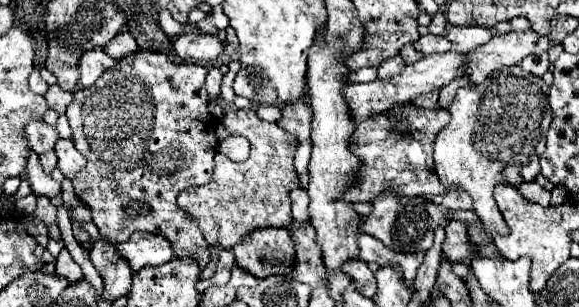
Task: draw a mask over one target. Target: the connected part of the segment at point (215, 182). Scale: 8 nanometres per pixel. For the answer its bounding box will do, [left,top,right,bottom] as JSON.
[177,109,299,249]

